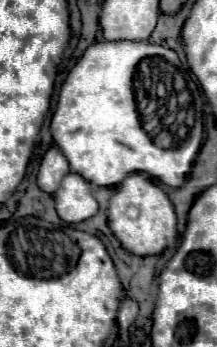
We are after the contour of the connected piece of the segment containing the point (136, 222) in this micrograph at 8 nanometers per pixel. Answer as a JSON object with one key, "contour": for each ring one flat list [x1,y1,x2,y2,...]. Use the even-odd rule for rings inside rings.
{"contour":[[134,173,126,177,114,195,110,197,108,207,108,227,122,243,122,247,134,255,160,255,166,247,176,243,176,215,168,195,146,175]]}

